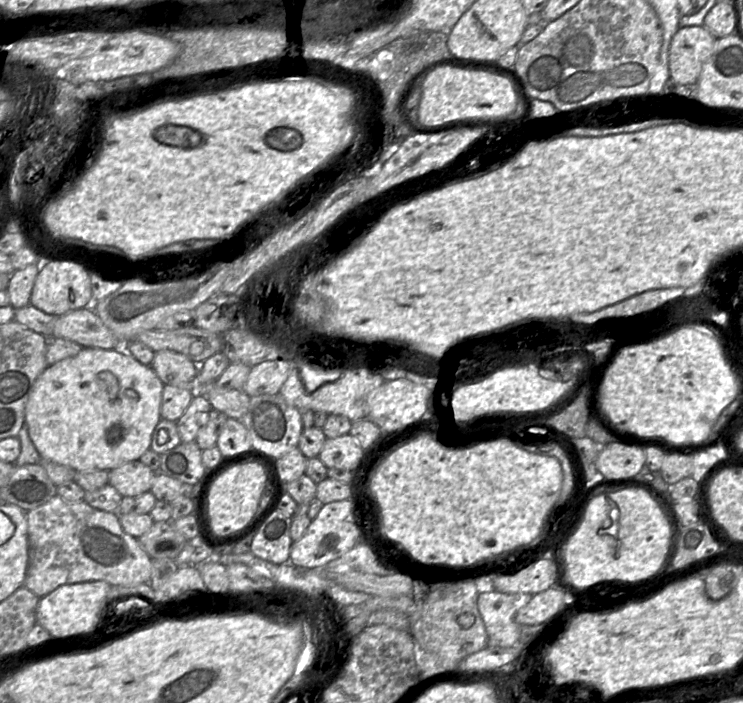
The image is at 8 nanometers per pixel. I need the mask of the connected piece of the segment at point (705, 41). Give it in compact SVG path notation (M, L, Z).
M704 26L679 28L669 49L670 78L680 84L695 86L717 39Z

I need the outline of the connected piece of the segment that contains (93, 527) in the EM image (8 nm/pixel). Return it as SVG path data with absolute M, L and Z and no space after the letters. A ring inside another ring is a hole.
M59 495L25 512L28 568L23 586L38 597L65 584L98 580L122 586L149 583L152 559L138 539L122 529L117 512L98 510L84 500L66 501Z

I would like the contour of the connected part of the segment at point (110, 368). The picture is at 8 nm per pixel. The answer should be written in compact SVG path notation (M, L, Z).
M83 347L75 356L48 365L34 382L25 407L28 435L42 459L76 471L110 471L139 460L150 449L152 433L160 421L164 384L150 365L144 365L123 349Z

